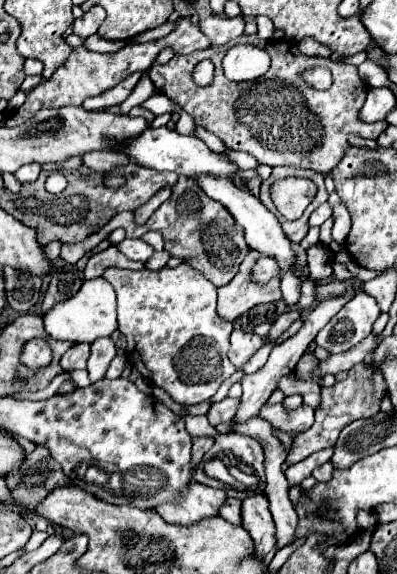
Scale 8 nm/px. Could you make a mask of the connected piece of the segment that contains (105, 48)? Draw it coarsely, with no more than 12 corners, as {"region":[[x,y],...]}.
{"region":[[99,34],[85,38],[83,46],[91,52],[121,50],[125,42],[109,42]]}

